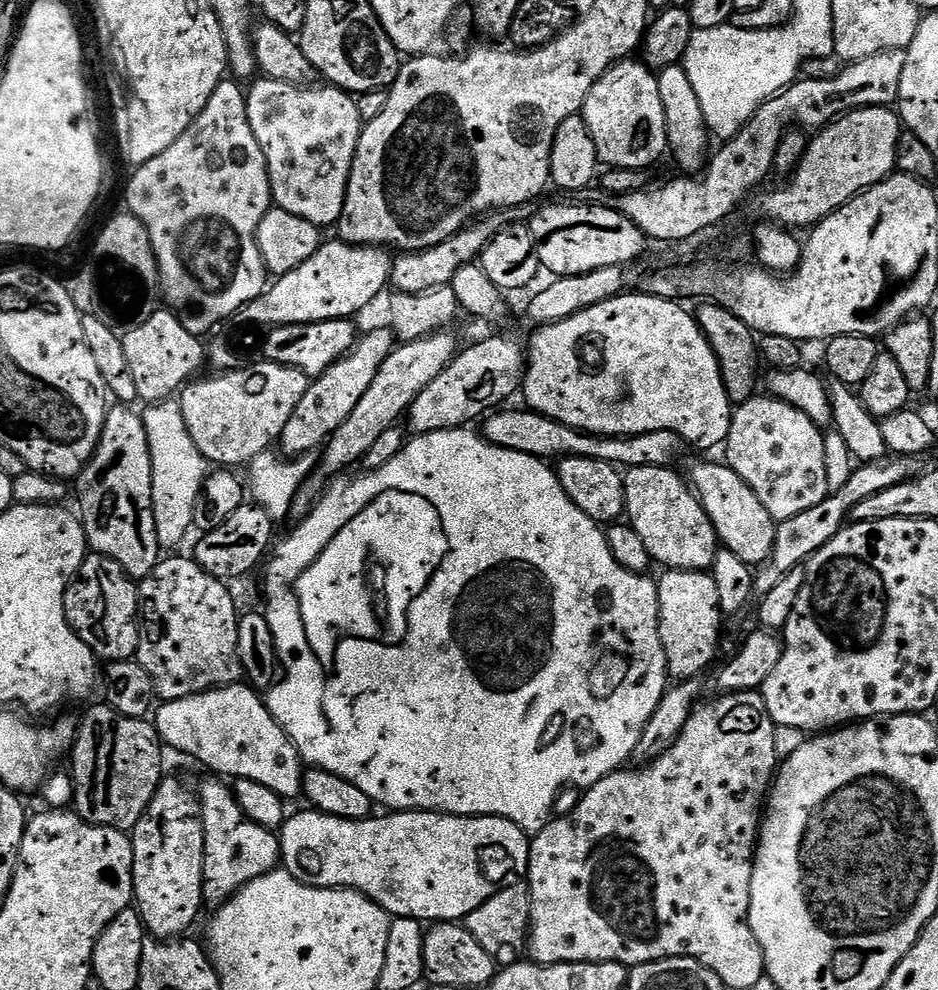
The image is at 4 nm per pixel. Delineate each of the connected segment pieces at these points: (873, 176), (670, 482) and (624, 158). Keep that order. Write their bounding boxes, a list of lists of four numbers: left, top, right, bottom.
[[765,107,902,230],[623,466,718,572],[582,59,668,168]]

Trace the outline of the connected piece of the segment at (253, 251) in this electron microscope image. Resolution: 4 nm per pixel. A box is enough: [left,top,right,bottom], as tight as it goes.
[127,79,273,334]

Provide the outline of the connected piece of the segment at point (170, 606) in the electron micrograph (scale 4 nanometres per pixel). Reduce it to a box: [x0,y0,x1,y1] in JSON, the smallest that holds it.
[135,554,242,701]

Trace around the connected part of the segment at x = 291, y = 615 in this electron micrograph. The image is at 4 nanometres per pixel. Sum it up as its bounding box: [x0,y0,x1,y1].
[264,428,669,834]

